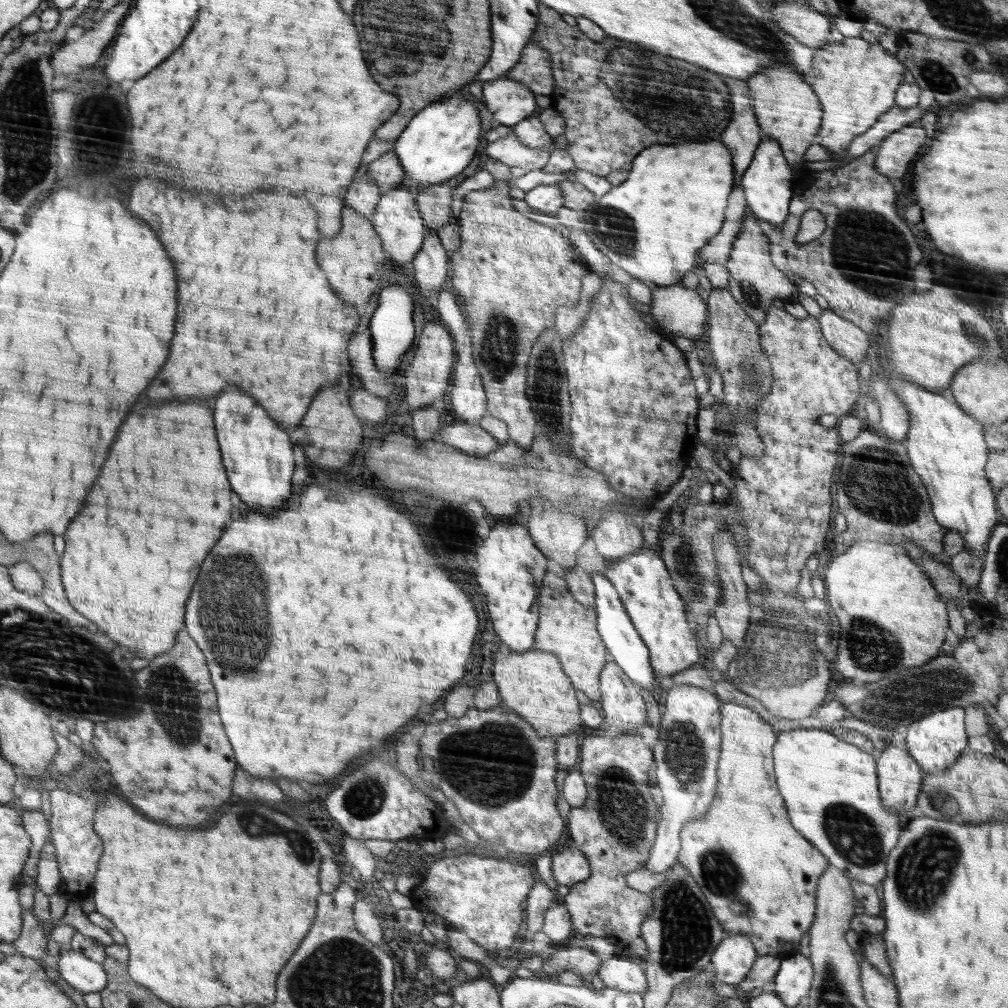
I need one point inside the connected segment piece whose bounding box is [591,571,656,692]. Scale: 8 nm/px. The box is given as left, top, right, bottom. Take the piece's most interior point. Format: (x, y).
(627, 648)

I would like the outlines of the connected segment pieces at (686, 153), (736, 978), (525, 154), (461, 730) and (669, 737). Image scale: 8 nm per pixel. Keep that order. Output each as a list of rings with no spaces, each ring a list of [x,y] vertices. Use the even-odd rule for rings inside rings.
[[[722,140],[652,145],[637,154],[628,173],[620,186],[613,186],[595,204],[580,212],[581,229],[612,264],[620,266],[630,277],[650,285],[680,284],[680,278],[692,270],[698,251],[718,234],[725,221],[728,196],[736,184],[731,150]]]
[[[736,934],[734,936],[726,936],[721,944],[717,946],[716,952],[713,953],[712,962],[710,967],[713,968],[716,973],[714,973],[714,978],[717,978],[720,982],[726,982],[726,984],[737,985],[746,978],[748,971],[752,968],[753,962],[759,957],[756,951],[756,946],[752,939],[748,938],[744,934]]]
[[[514,134],[488,143],[486,156],[499,160],[508,167],[519,166],[527,171],[541,169],[548,161],[550,150],[547,148],[528,148],[519,142]]]
[[[500,704],[480,710],[470,708],[461,717],[447,717],[439,724],[428,724],[420,737],[420,752],[433,759],[433,770],[440,776],[439,790],[452,801],[462,820],[480,837],[482,843],[500,845],[509,852],[540,854],[554,844],[564,822],[556,810],[556,757],[558,736],[541,736],[516,711]]]
[[[678,686],[666,692],[662,700],[663,717],[660,721],[658,743],[654,746],[656,755],[656,767],[654,778],[656,785],[661,788],[661,794],[664,796],[664,806],[662,806],[662,818],[657,825],[657,837],[653,849],[650,850],[649,860],[646,861],[645,868],[649,871],[658,873],[666,872],[678,856],[680,848],[680,838],[678,834],[682,832],[684,824],[696,821],[706,815],[706,810],[712,804],[714,790],[717,790],[717,765],[718,754],[720,752],[720,700],[710,694],[708,690],[700,686]]]

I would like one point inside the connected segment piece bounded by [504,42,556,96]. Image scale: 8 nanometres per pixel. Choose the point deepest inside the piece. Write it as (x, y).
(534, 69)

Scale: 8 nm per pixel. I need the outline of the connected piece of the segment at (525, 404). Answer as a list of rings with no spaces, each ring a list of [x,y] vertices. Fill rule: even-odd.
[[[496,180],[495,185],[484,190],[473,190],[465,195],[462,211],[458,217],[459,226],[461,228],[461,246],[458,251],[454,251],[449,258],[450,275],[449,284],[457,290],[458,295],[462,296],[462,306],[466,306],[466,310],[470,310],[470,322],[474,322],[474,354],[478,354],[478,370],[482,370],[481,378],[486,378],[486,394],[490,394],[490,414],[492,417],[499,418],[502,422],[507,424],[507,432],[509,435],[509,442],[520,445],[524,450],[528,450],[530,445],[536,439],[536,417],[532,412],[530,401],[526,396],[527,383],[527,368],[528,358],[534,346],[534,340],[548,328],[554,326],[554,316],[558,306],[565,306],[568,308],[576,307],[578,304],[578,296],[580,296],[580,284],[582,284],[582,276],[586,276],[586,268],[584,268],[584,257],[580,252],[576,252],[576,248],[570,248],[568,242],[560,236],[560,232],[551,227],[547,227],[534,220],[528,219],[521,213],[518,213],[512,206],[512,197],[509,195],[510,183],[508,181]]]

